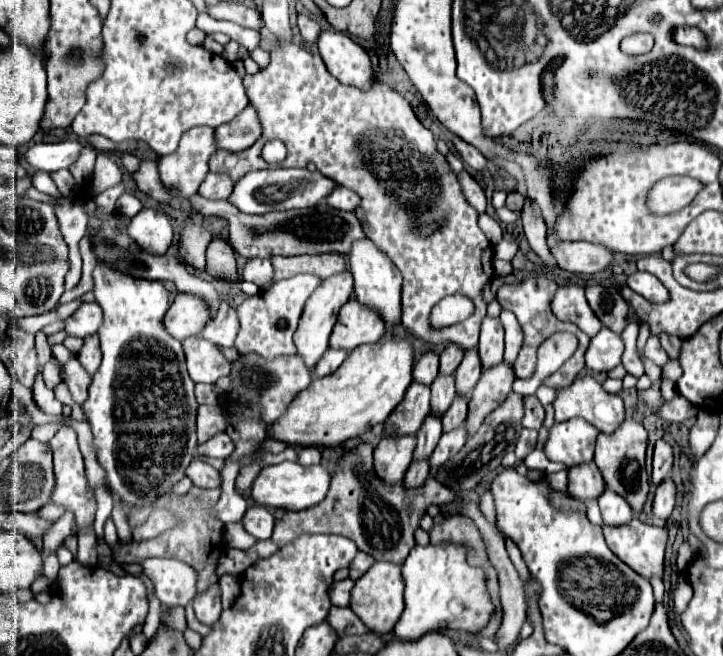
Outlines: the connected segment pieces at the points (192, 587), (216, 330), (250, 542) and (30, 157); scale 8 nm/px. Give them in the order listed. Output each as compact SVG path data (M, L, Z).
M149 558L141 566L153 578L157 598L165 606L187 606L197 594L197 572L189 564L173 558Z
M221 302L217 318L213 322L209 322L209 326L205 326L205 330L201 332L201 336L205 340L211 340L213 344L229 346L229 344L235 342L237 332L239 332L237 312L227 302Z
M241 522L239 524L225 524L225 544L229 548L239 548L239 550L247 550L249 546L255 546L257 540L243 530Z
M65 140L57 144L33 144L29 146L25 158L31 166L45 172L53 172L53 170L69 168L77 160L77 154L81 154L81 150L83 144L73 140Z

